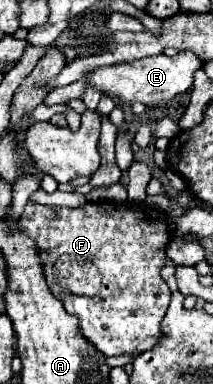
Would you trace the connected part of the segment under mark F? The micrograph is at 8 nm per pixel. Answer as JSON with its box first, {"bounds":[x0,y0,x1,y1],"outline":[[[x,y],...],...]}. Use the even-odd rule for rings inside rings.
{"bounds":[19,201,171,357],"outline":[[[113,201],[87,203],[77,209],[29,203],[23,213],[27,215],[19,219],[19,229],[37,243],[39,257],[45,259],[43,275],[47,285],[51,293],[63,301],[65,311],[79,319],[81,335],[105,357],[135,355],[153,349],[163,337],[161,321],[171,297],[167,283],[159,275],[161,267],[167,263],[167,245],[171,241],[167,215],[153,209],[153,217],[143,217],[131,205]]]}

